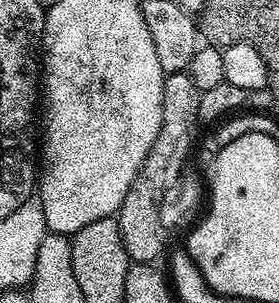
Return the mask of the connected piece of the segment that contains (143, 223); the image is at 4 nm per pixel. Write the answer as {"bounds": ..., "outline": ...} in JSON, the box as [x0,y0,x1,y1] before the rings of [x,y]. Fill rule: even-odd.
{"bounds":[116,71,201,264],"outline":[[[187,71],[169,72],[164,77],[164,101],[162,102],[162,126],[158,130],[158,138],[154,138],[154,146],[150,146],[150,154],[142,162],[134,182],[130,182],[130,190],[126,190],[126,198],[122,202],[116,216],[118,226],[122,230],[122,246],[126,246],[126,254],[132,264],[151,264],[159,261],[160,251],[164,248],[166,231],[162,226],[162,200],[170,186],[182,175],[182,164],[188,151],[192,148],[192,135],[200,124],[198,106],[201,93],[198,86],[189,78]]]}

